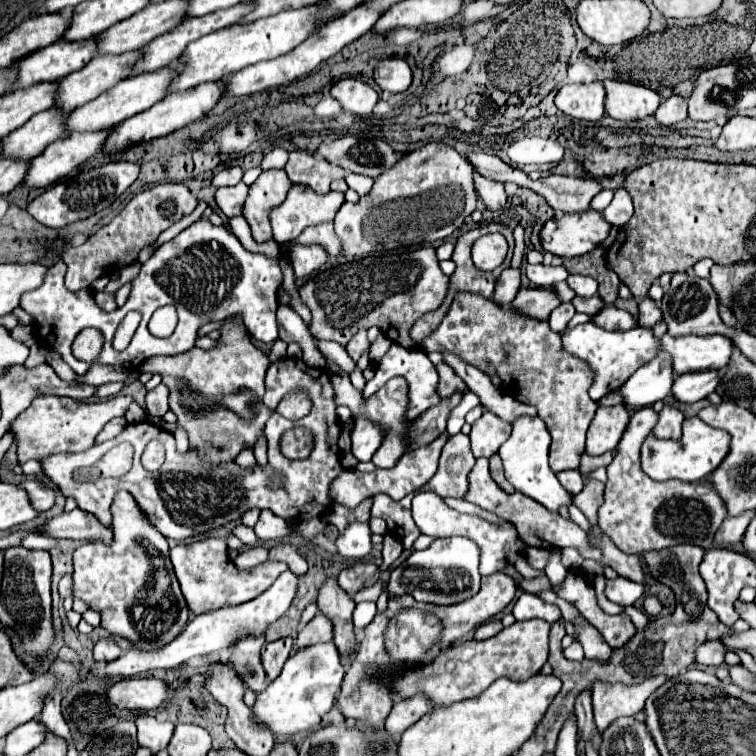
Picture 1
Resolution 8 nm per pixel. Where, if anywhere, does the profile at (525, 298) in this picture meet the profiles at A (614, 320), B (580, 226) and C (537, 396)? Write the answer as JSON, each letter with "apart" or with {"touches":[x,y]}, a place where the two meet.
{"A":"apart","B":"apart","C":{"touches":[526,316]}}

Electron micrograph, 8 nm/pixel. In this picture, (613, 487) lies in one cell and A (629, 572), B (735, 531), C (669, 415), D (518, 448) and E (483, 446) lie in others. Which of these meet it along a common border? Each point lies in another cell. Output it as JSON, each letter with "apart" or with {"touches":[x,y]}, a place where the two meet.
{"A":{"touches":[619,548]},"B":{"touches":[717,530]},"C":{"touches":[655,423]},"D":"apart","E":"apart"}

